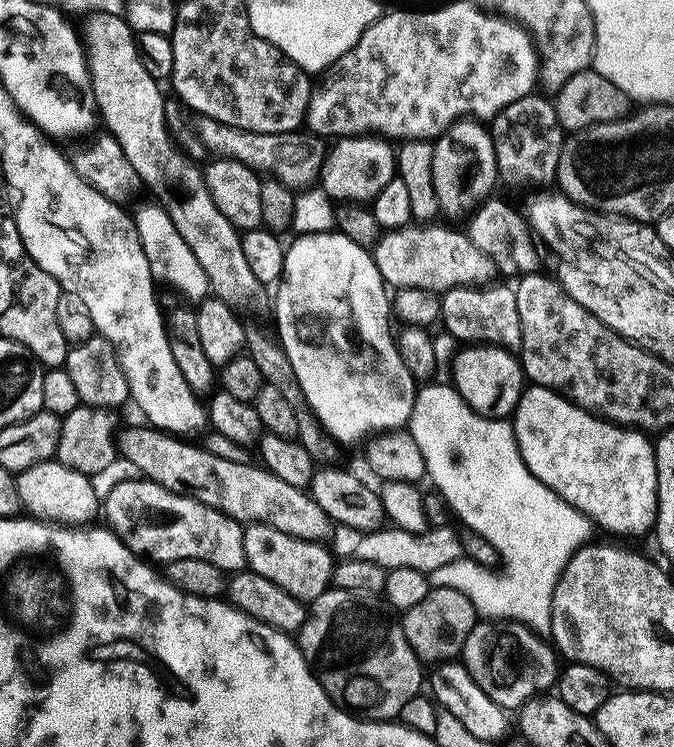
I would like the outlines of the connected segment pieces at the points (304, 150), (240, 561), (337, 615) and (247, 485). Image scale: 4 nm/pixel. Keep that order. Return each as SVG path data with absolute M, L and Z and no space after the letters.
M200 116L198 122L200 124L195 125L196 133L213 157L242 162L258 174L271 174L279 184L293 190L311 189L321 179L326 161L326 144L321 137L307 130L262 134L211 120L209 116Z
M147 478L114 486L102 502L102 516L129 550L145 557L157 556L161 562L202 558L202 562L218 566L225 574L239 572L246 565L244 528L240 522L192 496L172 492Z
M344 558L333 567L332 584L335 586L311 601L298 633L298 643L305 662L316 675L316 681L336 705L365 720L392 722L399 717L402 706L406 706L410 698L421 695L420 683L423 680L425 683L426 672L414 650L410 650L410 642L406 642L403 623L379 599L367 600L356 593L379 597L384 591L385 569L376 560L358 559Z
M246 464L242 468L242 516L264 516L268 524L304 541L323 541L332 523L325 511L303 489L290 486L264 468Z

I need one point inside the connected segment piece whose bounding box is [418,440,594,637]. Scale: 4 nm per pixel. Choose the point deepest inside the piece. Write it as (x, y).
(535, 532)

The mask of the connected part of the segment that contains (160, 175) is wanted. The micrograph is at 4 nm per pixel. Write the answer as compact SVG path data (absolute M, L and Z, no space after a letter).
M97 10L89 11L87 14L89 16L84 24L84 32L82 28L82 44L86 49L88 74L92 77L92 99L98 109L99 119L108 127L105 128L107 135L114 137L118 146L122 146L122 154L126 154L130 166L134 166L146 188L148 184L149 190L161 200L157 201L172 219L178 234L182 234L186 246L190 246L194 258L198 258L202 270L206 270L211 295L226 302L240 314L264 312L267 308L269 311L270 296L264 293L267 292L266 286L258 282L258 278L254 278L254 273L250 271L250 266L246 262L246 254L242 254L241 233L228 221L226 214L222 214L218 206L214 206L214 200L206 190L203 171L173 144L172 137L168 134L168 127L164 125L165 93L160 93L161 85L140 61L138 40L132 27L124 21L123 15L115 16Z

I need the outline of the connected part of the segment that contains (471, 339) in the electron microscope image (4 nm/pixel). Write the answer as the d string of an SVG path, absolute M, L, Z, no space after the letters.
M457 286L440 296L439 323L464 346L491 346L516 350L523 345L522 318L518 318L515 287Z

